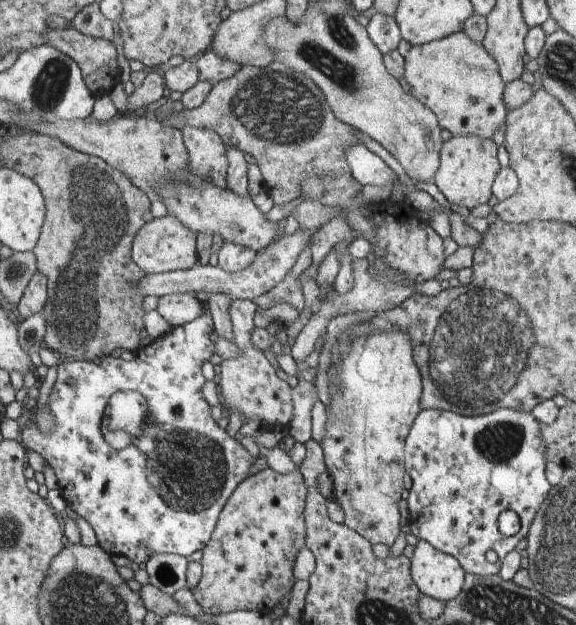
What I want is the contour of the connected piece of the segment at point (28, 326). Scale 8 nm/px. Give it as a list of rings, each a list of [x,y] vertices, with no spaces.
[[[41,312],[19,320],[17,323],[18,345],[29,355],[30,362],[35,364],[34,367],[41,364],[37,358],[37,352],[39,348],[44,347],[44,330],[44,318]]]

